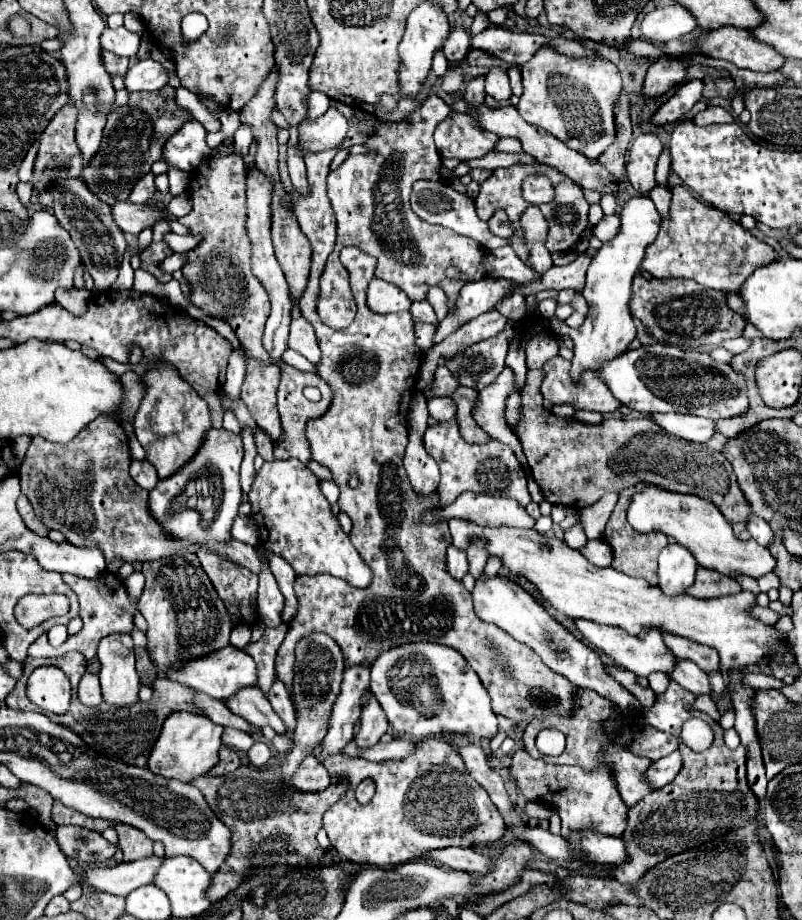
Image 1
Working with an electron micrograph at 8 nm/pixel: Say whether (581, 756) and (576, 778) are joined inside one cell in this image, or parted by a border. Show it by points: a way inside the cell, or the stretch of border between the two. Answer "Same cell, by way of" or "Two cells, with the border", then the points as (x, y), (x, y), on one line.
Two cells, with the border (540, 759), (557, 765), (577, 766), (583, 769), (595, 768), (607, 764), (608, 766), (612, 766), (614, 778), (616, 781)

